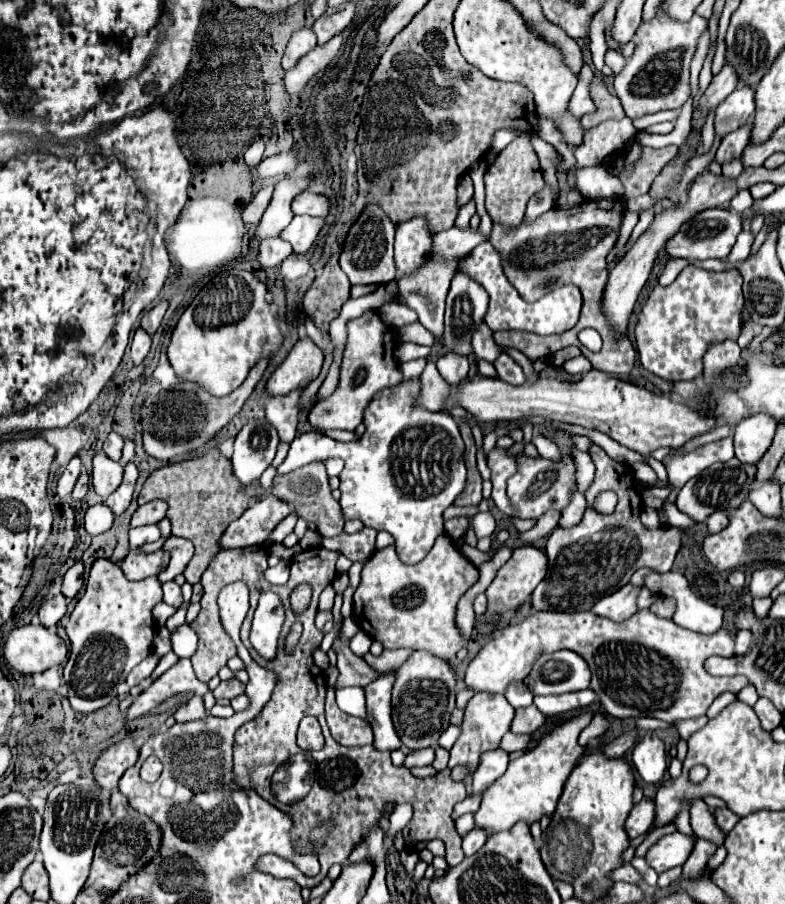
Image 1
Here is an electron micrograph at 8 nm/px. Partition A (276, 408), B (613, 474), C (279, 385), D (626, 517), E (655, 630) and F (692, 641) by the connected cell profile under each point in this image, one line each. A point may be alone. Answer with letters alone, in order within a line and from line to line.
A
B D
C
E F

